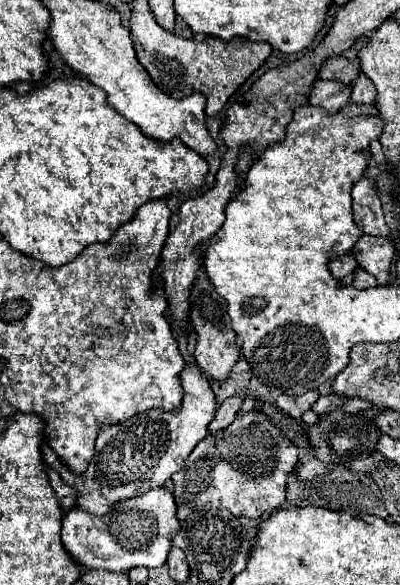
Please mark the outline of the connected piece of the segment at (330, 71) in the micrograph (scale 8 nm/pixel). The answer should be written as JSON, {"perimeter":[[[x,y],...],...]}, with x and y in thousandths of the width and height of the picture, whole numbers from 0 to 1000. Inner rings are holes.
{"perimeter":[[[835,96],[835,99],[820,99],[810,106],[810,113],[800,116],[795,133],[800,137],[845,137],[855,144],[875,144],[895,130],[895,123],[900,123],[895,106],[885,109],[885,106],[865,103],[865,99],[840,99]]]}

